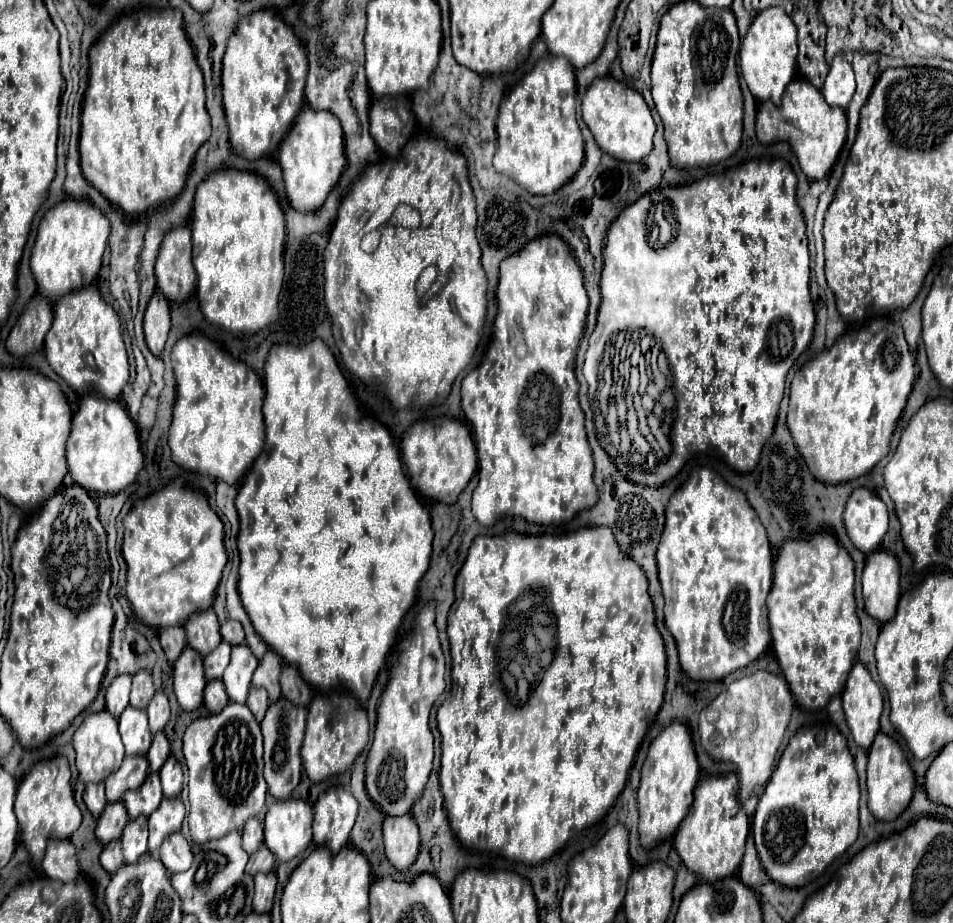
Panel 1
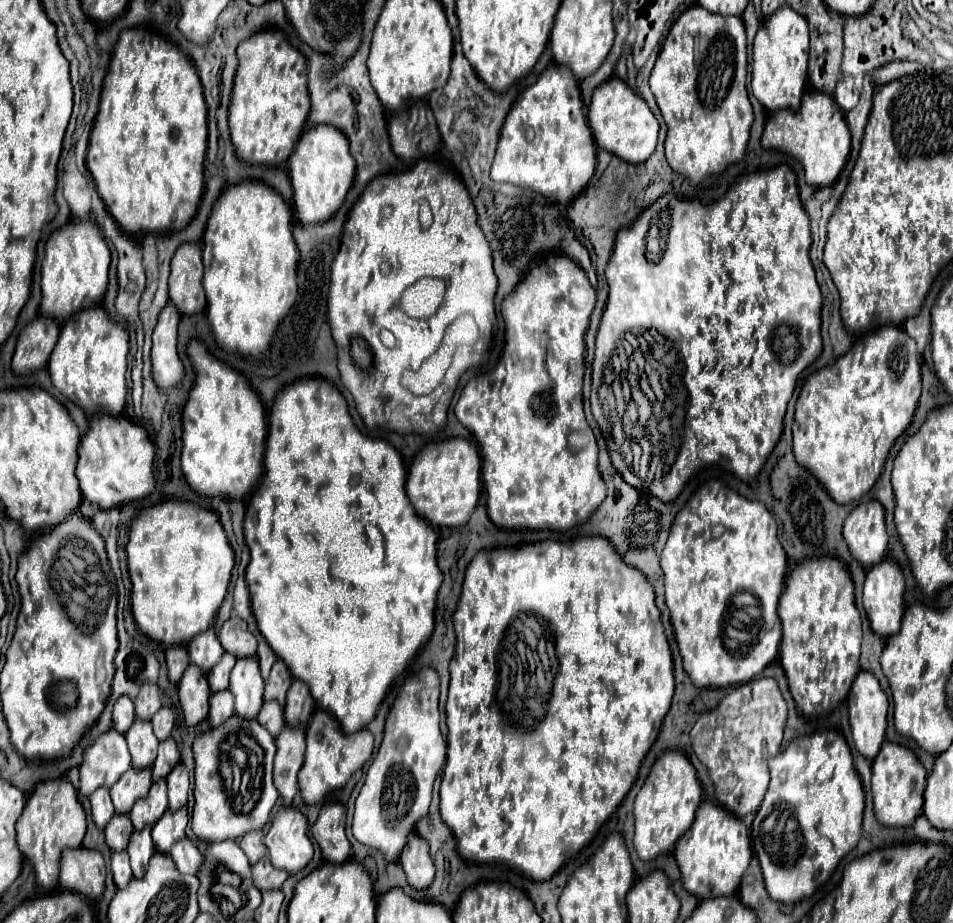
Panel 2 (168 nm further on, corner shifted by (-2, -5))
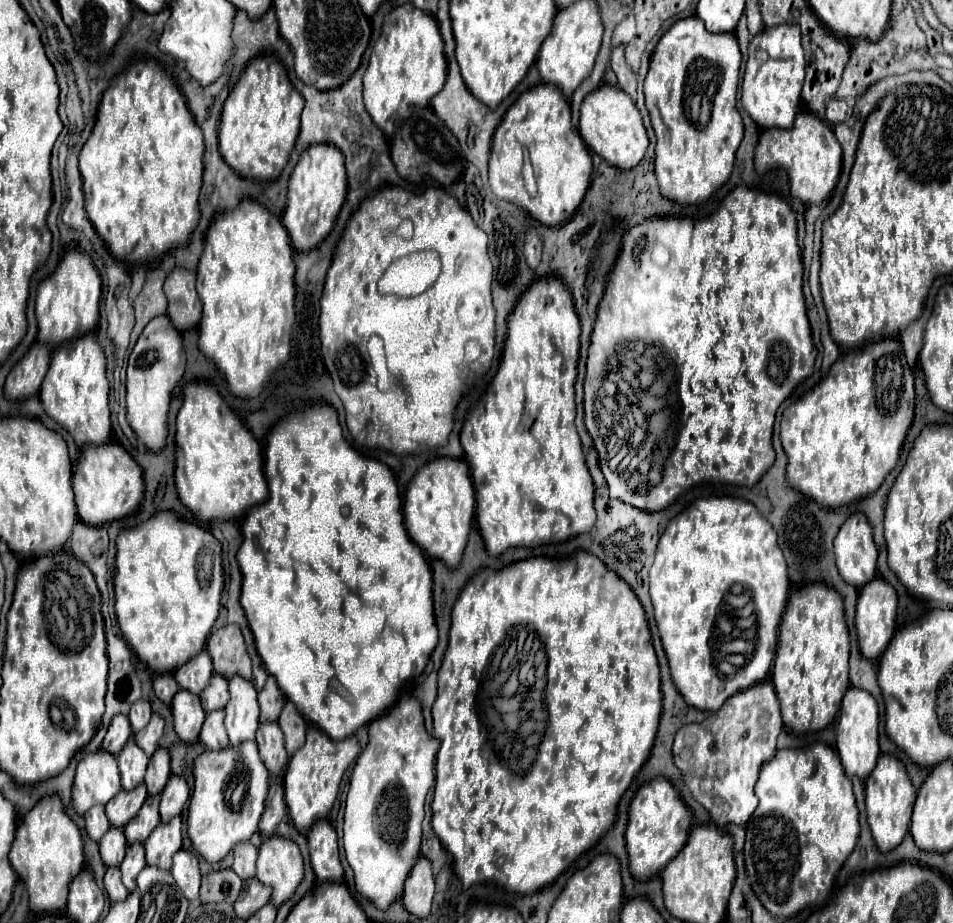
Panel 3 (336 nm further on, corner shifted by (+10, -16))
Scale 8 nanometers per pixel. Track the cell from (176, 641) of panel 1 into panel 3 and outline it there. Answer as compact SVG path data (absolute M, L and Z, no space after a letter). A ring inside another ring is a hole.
M160 674L154 678L154 694L164 702L164 704L172 704L174 694L178 692L178 682L174 680L172 674Z

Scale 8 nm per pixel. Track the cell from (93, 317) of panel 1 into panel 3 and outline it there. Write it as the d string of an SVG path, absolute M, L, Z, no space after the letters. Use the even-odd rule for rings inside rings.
M94 334L82 336L82 340L72 340L70 344L62 344L62 348L52 354L50 372L40 388L40 400L46 414L70 432L78 448L84 448L86 444L102 446L110 442L112 422L108 408L106 360L100 344L94 340Z

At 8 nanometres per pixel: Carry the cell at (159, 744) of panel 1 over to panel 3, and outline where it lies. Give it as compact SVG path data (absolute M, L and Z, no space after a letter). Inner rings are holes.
M158 748L158 752L154 752L154 756L150 758L146 780L144 780L148 794L160 794L164 790L166 782L170 780L170 776L172 776L170 754L164 748Z

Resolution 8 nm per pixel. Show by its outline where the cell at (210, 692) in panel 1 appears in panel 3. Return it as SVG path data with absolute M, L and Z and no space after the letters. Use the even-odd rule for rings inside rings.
M210 712L206 714L206 722L200 732L200 742L208 750L222 750L230 746L226 726L224 726L224 712Z

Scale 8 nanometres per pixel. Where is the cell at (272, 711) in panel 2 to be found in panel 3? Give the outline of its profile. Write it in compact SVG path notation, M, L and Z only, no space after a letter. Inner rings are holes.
M260 724L258 734L256 734L256 742L258 742L258 752L260 758L264 760L266 768L270 770L270 776L284 776L286 766L288 766L288 752L284 748L284 734L278 728L278 724Z

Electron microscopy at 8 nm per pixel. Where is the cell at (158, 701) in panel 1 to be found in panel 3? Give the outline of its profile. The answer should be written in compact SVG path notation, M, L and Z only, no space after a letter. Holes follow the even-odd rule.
M152 714L152 720L148 722L148 726L142 732L134 734L136 744L146 752L146 756L152 756L154 750L158 748L158 740L162 736L162 730L164 730L164 720L158 714Z

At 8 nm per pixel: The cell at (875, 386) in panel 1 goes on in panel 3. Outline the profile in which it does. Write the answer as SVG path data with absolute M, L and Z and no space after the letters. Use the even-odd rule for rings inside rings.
M896 338L876 340L866 344L864 350L840 356L824 382L784 410L780 428L782 446L788 456L786 484L816 500L824 510L874 494L898 462L906 432L914 418L914 404L914 376L906 364L902 344Z

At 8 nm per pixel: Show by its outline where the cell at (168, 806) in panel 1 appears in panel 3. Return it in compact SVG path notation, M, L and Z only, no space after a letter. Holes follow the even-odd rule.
M180 816L168 824L158 824L158 828L144 842L148 866L156 866L166 872L172 868L172 856L182 848L182 830L184 826Z

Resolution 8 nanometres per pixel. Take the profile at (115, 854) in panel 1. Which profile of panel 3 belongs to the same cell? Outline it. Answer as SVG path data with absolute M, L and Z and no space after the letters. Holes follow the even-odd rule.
M108 868L106 870L106 876L104 876L104 886L106 886L106 892L110 896L112 902L122 902L128 898L128 890L126 886L122 884L122 878L120 878L120 870L118 868Z

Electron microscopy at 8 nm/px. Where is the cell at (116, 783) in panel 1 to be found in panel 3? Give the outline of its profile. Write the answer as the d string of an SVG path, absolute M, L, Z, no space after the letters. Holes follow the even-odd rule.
M140 784L138 788L126 792L118 792L118 796L114 796L114 800L110 800L106 804L106 816L110 820L112 826L116 828L124 828L132 818L138 816L142 804L146 800L146 786Z

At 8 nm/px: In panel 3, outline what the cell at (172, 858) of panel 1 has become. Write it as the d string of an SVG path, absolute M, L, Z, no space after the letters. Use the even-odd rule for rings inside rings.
M188 850L176 852L174 866L172 866L172 876L174 876L176 884L182 888L188 902L196 904L198 894L200 894L200 880L202 880L198 858Z

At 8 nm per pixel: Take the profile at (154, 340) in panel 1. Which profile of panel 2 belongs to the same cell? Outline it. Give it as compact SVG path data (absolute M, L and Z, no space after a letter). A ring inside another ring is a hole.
M168 303L154 327L152 335L152 371L160 389L170 391L176 387L184 375L182 363L176 351L176 329L180 313L172 303Z

